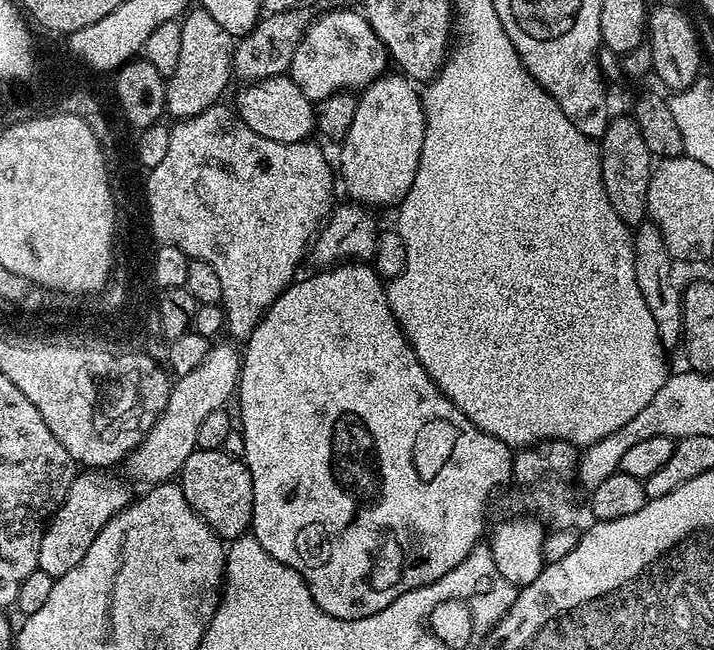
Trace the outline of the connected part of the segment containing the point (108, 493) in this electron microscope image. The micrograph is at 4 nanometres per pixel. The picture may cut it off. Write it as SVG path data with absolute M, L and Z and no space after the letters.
M84 470L74 478L62 506L44 529L36 563L39 571L55 578L74 570L74 566L78 566L78 562L86 558L86 550L90 550L94 538L98 538L102 526L106 526L110 518L117 516L129 504L127 486L108 475L112 474L105 474L100 470Z

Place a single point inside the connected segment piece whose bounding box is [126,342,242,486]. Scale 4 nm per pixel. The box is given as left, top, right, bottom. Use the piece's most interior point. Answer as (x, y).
(159, 458)

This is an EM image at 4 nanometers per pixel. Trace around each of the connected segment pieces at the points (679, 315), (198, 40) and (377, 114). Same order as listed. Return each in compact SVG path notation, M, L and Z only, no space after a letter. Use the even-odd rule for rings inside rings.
M646 220L637 225L633 233L632 249L634 250L634 274L643 301L654 317L654 324L658 327L659 340L666 348L679 345L684 329L683 299L679 285L675 284L672 276L674 261L666 250L665 240L656 224Z
M197 7L183 17L182 51L178 57L178 66L172 76L167 77L166 102L164 107L173 121L188 120L202 114L221 99L220 95L228 88L228 79L233 79L232 59L236 49L236 40L214 20L204 7Z
M385 75L379 80L375 80L373 84L369 84L367 88L359 93L358 103L356 105L356 113L354 114L354 126L350 126L350 134L346 134L346 138L339 145L340 148L340 168L338 164L338 176L344 179L344 188L349 192L351 199L357 204L365 206L377 206L376 204L392 204L399 205L400 201L406 198L406 194L410 190L410 185L414 183L414 174L418 174L418 158L422 154L422 138L424 137L424 106L422 96L419 91L415 92L413 85L407 79L401 78L399 75Z

